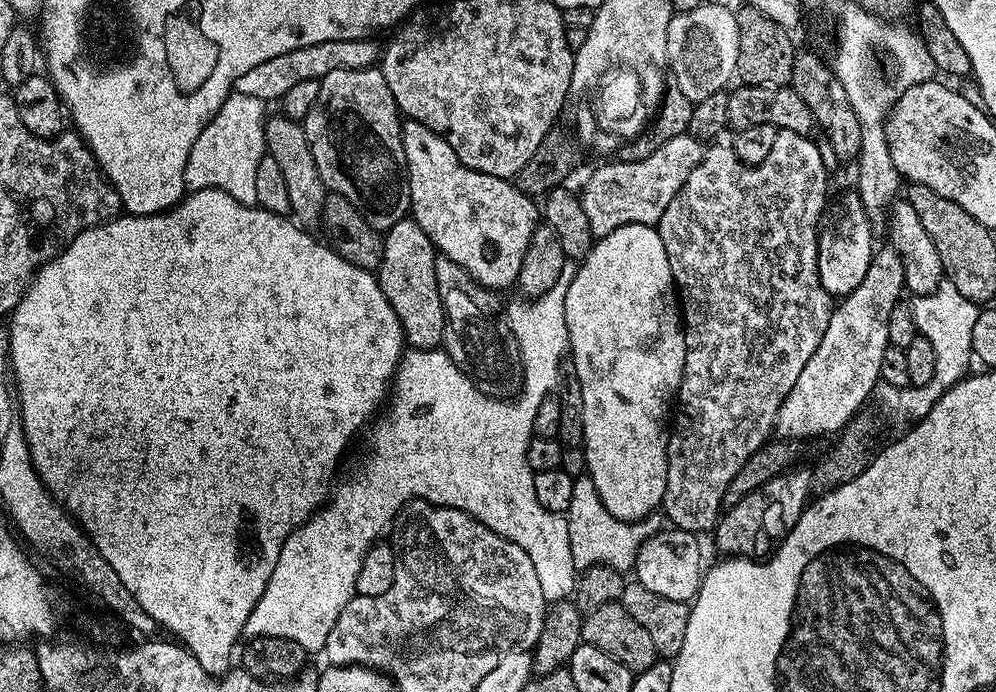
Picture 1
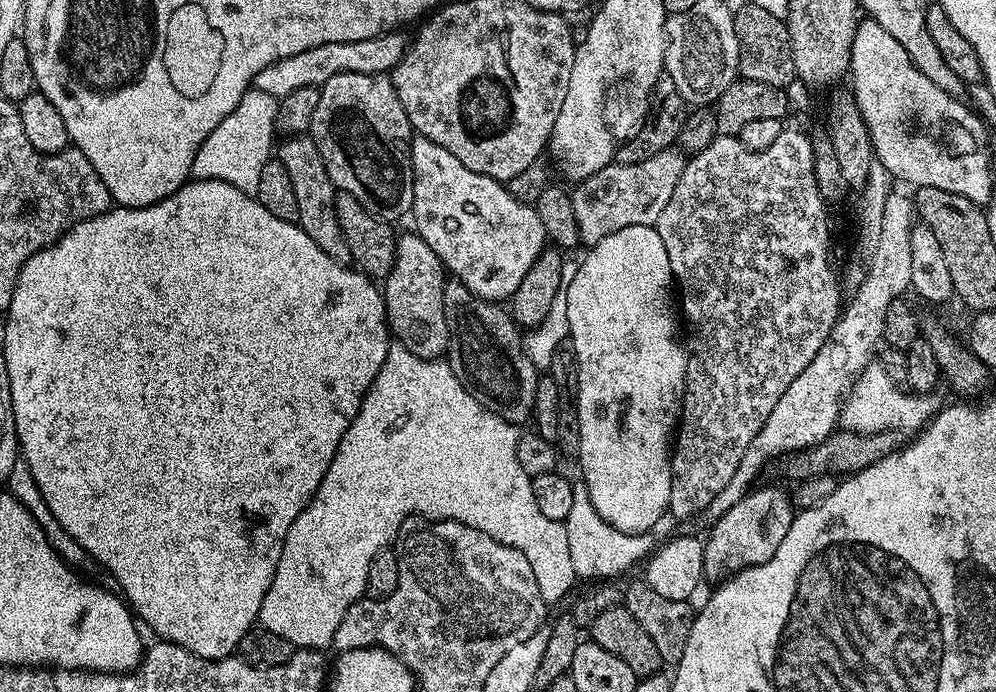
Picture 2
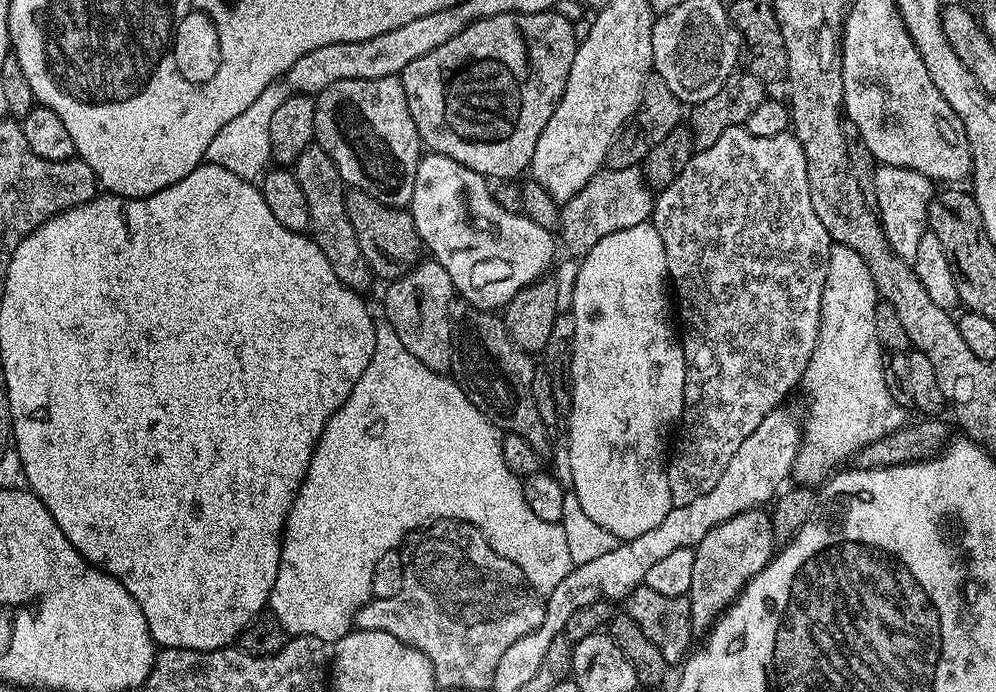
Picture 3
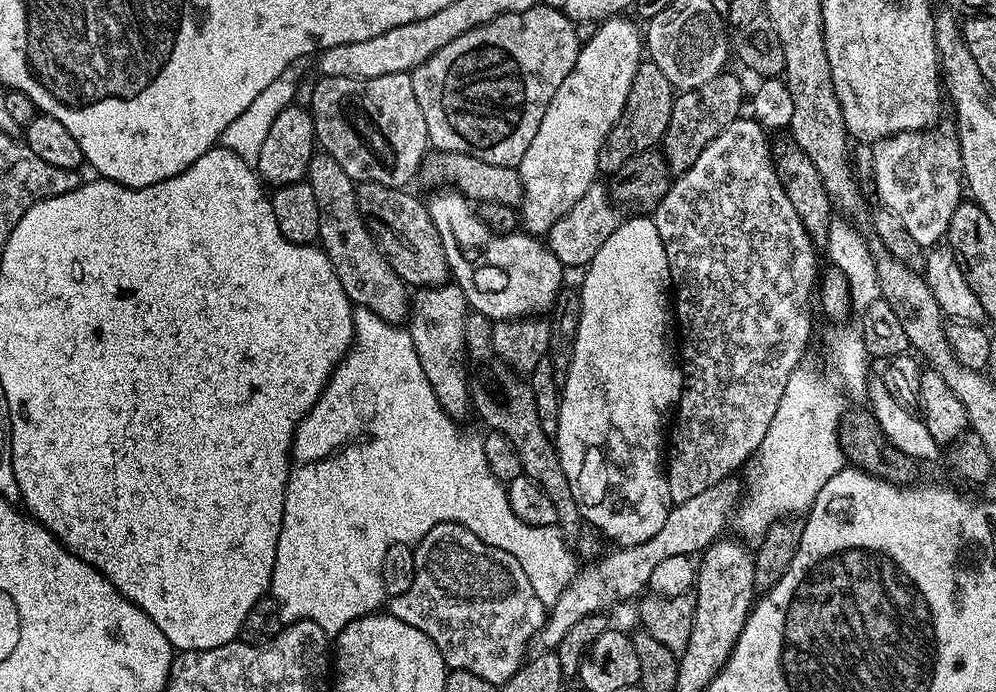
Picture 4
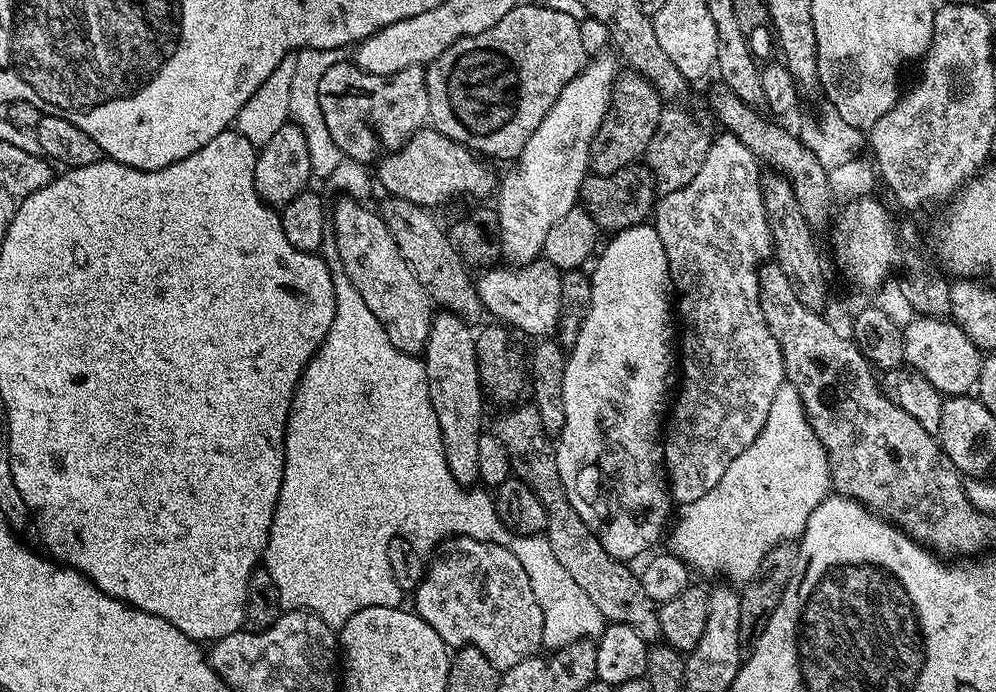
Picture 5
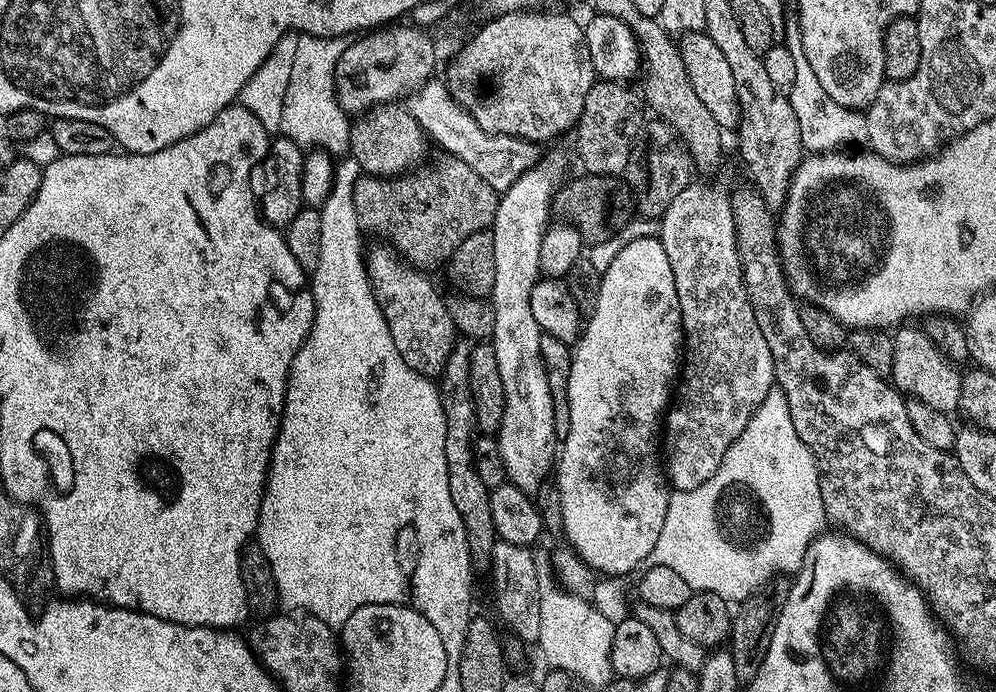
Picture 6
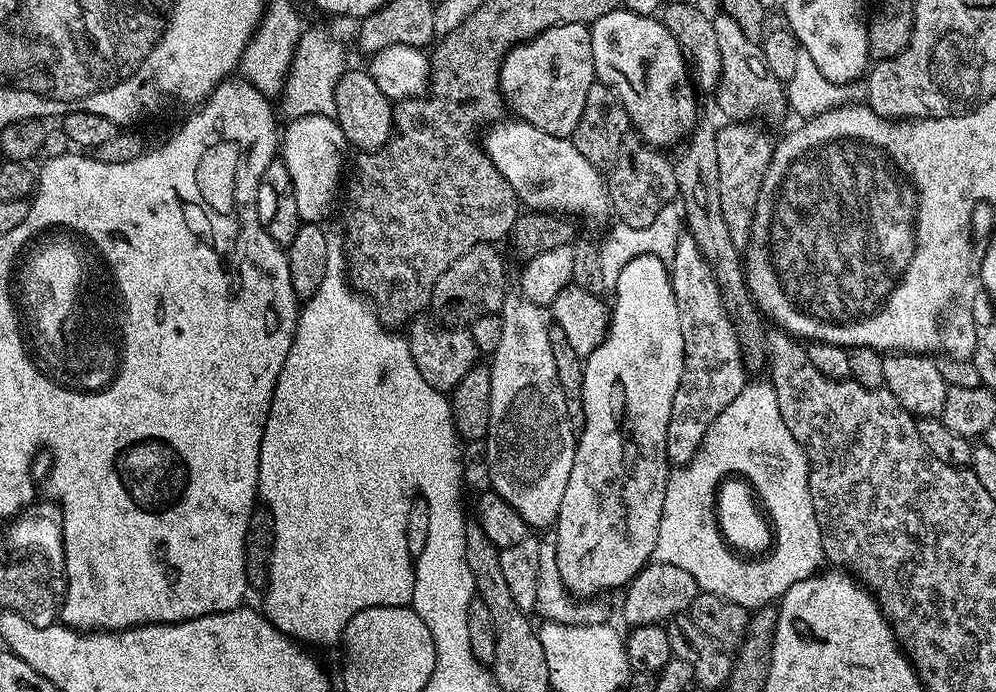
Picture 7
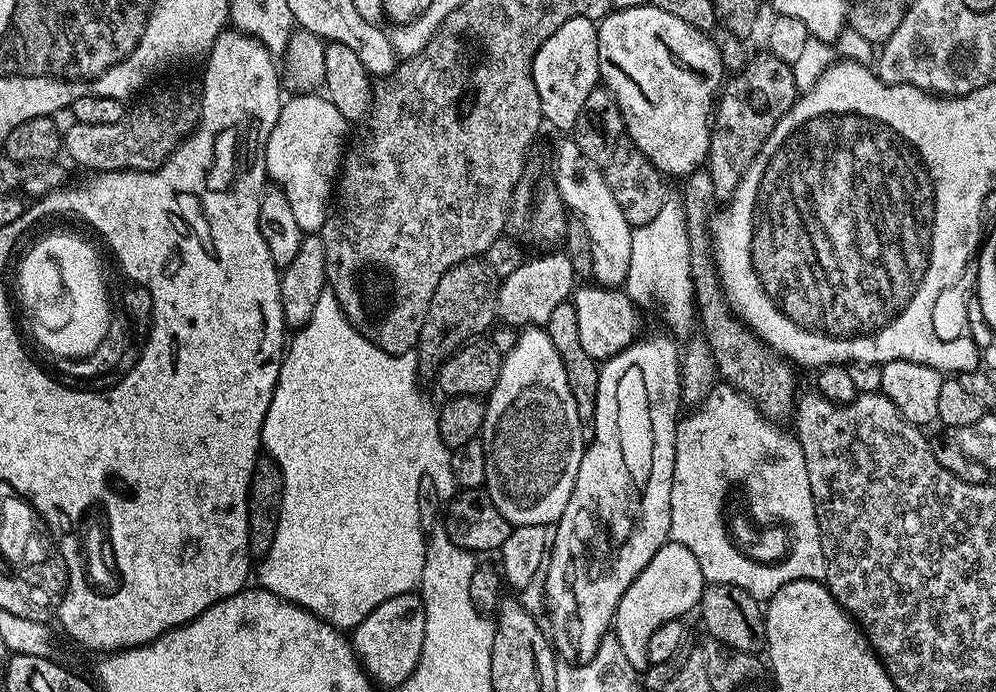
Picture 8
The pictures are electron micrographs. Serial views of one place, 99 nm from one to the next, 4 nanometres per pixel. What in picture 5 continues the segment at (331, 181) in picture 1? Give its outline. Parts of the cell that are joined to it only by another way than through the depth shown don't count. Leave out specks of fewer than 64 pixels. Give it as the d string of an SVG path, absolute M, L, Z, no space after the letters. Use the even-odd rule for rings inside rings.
M344 59L331 66L319 79L319 105L330 136L345 157L359 160L361 164L371 165L385 154L403 148L404 143L414 133L425 127L428 120L428 95L426 94L426 72L423 67L398 70L389 76L379 76L362 70L355 62Z

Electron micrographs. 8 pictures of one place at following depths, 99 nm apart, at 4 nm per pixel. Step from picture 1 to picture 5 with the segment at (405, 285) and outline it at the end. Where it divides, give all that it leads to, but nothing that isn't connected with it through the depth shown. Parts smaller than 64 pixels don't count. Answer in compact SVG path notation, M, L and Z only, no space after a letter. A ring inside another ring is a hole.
M440 310L432 317L430 334L422 353L430 406L438 418L446 466L461 486L472 486L479 481L478 438L486 431L484 404L486 397L480 387L480 371L476 361L476 332L452 312Z

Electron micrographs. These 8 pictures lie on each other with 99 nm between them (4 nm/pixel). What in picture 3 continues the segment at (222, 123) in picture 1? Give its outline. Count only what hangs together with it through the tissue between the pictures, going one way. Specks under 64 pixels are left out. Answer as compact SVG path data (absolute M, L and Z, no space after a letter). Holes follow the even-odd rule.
M277 82L266 86L266 90L262 90L262 94L254 98L254 103L245 112L238 114L234 122L226 122L226 126L222 126L218 134L214 134L208 147L207 163L222 166L230 170L230 174L238 174L243 180L255 181L269 167L272 160L270 118L274 118L278 106L286 102L288 95L290 95L289 89L283 83Z

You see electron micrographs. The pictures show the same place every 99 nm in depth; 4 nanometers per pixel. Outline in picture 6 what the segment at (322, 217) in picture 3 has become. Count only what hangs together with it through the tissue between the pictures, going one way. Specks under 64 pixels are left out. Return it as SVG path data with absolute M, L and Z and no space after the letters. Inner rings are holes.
M369 247L366 263L376 301L388 323L390 338L394 338L394 346L398 346L398 354L402 354L402 362L406 362L410 370L429 378L439 377L458 343L448 304L440 297L439 290L424 277L427 275L421 269L413 268L401 259L395 248L383 247Z

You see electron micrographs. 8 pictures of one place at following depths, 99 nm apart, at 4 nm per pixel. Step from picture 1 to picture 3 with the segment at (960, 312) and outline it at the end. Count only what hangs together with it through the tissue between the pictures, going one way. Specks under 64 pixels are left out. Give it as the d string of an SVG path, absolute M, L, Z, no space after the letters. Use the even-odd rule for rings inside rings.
M833 243L830 250L830 262L828 263L827 282L822 294L822 310L820 311L820 333L818 334L818 342L814 346L814 354L810 354L810 362L804 371L804 379L802 381L802 389L808 395L808 416L809 420L805 419L802 424L802 439L800 442L800 453L796 455L796 461L792 464L792 476L795 483L800 486L820 486L825 483L833 475L834 469L843 460L851 461L853 457L867 444L874 442L876 439L882 438L891 432L897 431L906 424L904 412L896 397L890 394L888 383L884 377L884 369L886 367L886 356L880 347L880 342L876 338L876 306L878 297L876 295L876 287L870 278L870 270L866 266L866 262L854 250L850 250L846 246Z

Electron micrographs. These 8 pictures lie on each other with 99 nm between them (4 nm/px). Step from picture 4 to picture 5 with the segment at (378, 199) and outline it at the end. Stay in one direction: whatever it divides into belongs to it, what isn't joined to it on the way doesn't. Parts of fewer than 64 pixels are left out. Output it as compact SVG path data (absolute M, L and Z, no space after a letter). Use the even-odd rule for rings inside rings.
M385 195L383 199L384 201L378 205L380 217L386 222L394 242L398 242L402 258L406 258L418 282L422 282L422 286L428 291L433 305L452 312L470 325L479 325L486 316L484 304L480 301L473 273L469 265L464 263L453 237L444 233L443 226L432 217L433 213L421 204L406 202L402 198L390 195Z

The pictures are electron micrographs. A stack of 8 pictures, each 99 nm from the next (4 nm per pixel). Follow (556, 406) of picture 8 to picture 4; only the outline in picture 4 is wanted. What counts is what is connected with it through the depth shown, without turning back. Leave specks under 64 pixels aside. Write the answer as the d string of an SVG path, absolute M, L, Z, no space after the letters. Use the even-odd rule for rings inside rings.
M617 14L601 23L595 34L580 45L580 53L574 62L574 70L566 74L562 86L558 86L558 94L546 106L546 114L542 114L542 122L538 126L538 134L530 142L522 162L518 165L524 198L518 205L518 220L523 231L537 238L543 237L590 190L590 186L597 183L600 167L598 154L604 145L604 139L618 122L622 110L626 106L626 98L630 98L630 86L634 82L634 74L642 62L642 53L646 44L642 39L642 32L636 29L635 19L627 20L627 15Z

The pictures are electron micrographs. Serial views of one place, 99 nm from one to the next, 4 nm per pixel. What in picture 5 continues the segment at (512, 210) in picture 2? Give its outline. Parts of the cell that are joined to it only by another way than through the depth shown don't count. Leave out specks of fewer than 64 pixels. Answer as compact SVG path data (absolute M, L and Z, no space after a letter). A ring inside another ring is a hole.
M543 258L516 267L500 267L493 266L475 277L476 289L485 313L513 329L521 328L531 338L551 337L557 331L559 312L562 310L561 269L555 268Z

